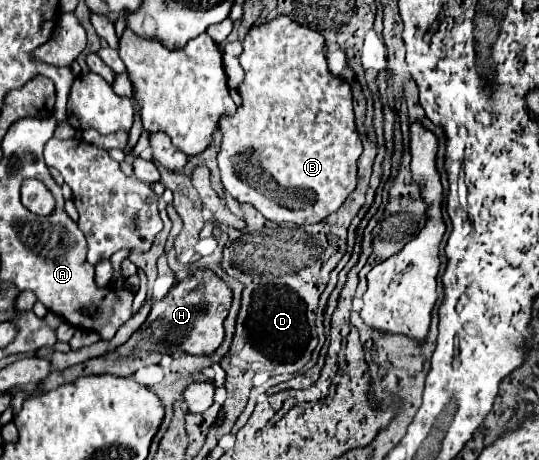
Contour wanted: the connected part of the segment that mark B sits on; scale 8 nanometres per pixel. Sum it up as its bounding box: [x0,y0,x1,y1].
[219,16,363,226]

